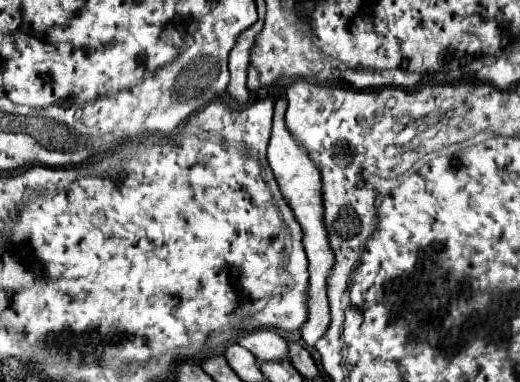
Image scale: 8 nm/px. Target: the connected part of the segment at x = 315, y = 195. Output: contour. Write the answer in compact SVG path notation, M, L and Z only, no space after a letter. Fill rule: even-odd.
M278 98L274 106L274 126L272 126L272 136L268 144L268 164L280 184L280 190L284 198L290 202L296 220L300 222L304 230L304 250L308 256L308 272L310 272L310 304L308 304L308 322L300 328L300 334L308 346L314 346L320 336L328 330L330 324L330 304L328 304L328 276L332 272L334 256L332 248L328 244L328 232L324 228L324 204L322 204L322 176L314 160L308 156L308 150L294 140L294 136L288 132L286 122L286 100Z

